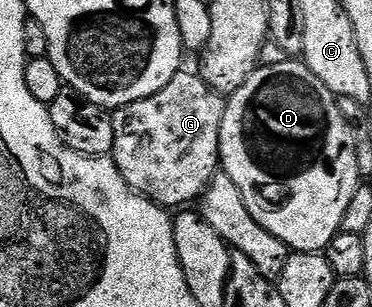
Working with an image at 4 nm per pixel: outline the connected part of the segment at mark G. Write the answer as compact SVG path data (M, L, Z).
M181 68L172 77L170 84L154 92L154 96L146 96L119 107L112 114L114 148L110 157L116 163L118 172L122 172L122 180L126 180L126 184L130 184L134 192L165 208L184 208L187 207L184 206L187 202L195 203L203 199L204 189L212 183L212 177L221 169L220 133L225 101L225 95L211 90L199 73L192 71L191 74L188 68Z

